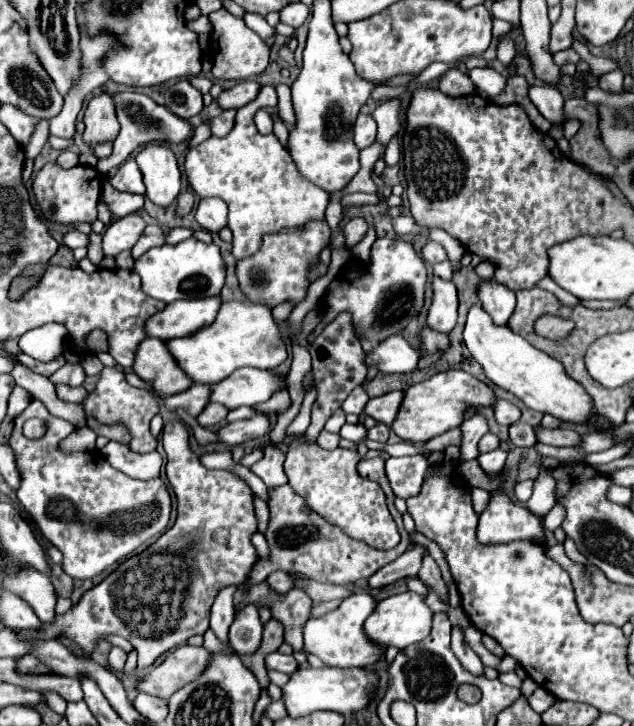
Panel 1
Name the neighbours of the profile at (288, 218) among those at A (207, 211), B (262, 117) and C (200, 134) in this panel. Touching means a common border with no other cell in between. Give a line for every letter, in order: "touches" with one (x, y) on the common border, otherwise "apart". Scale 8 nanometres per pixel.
A: touches (221, 200)
B: touches (255, 123)
C: touches (200, 142)

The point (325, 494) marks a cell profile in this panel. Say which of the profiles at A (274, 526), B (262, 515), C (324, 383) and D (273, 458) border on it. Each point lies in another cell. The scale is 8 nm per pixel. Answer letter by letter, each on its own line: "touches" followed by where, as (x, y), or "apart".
A: touches (342, 529)
B: apart
C: touches (309, 439)
D: touches (284, 470)

